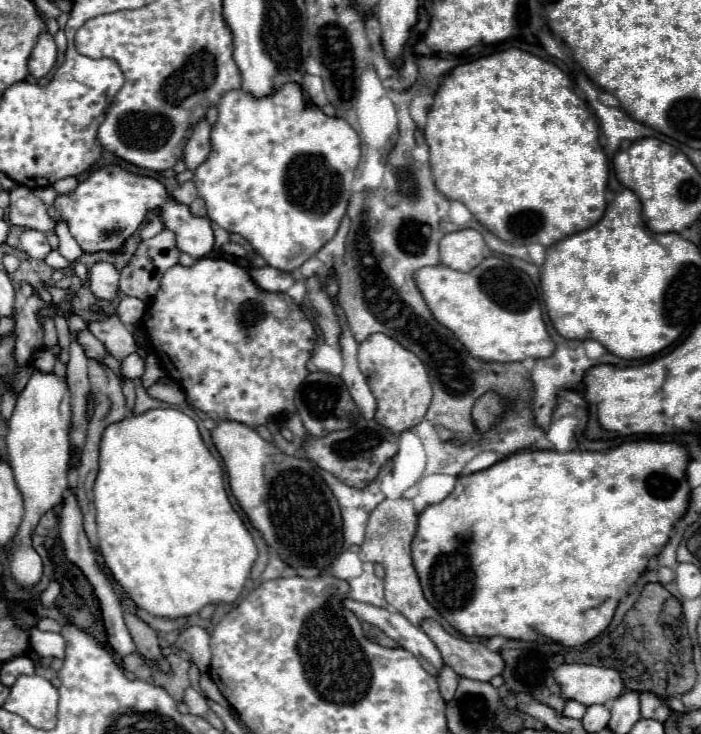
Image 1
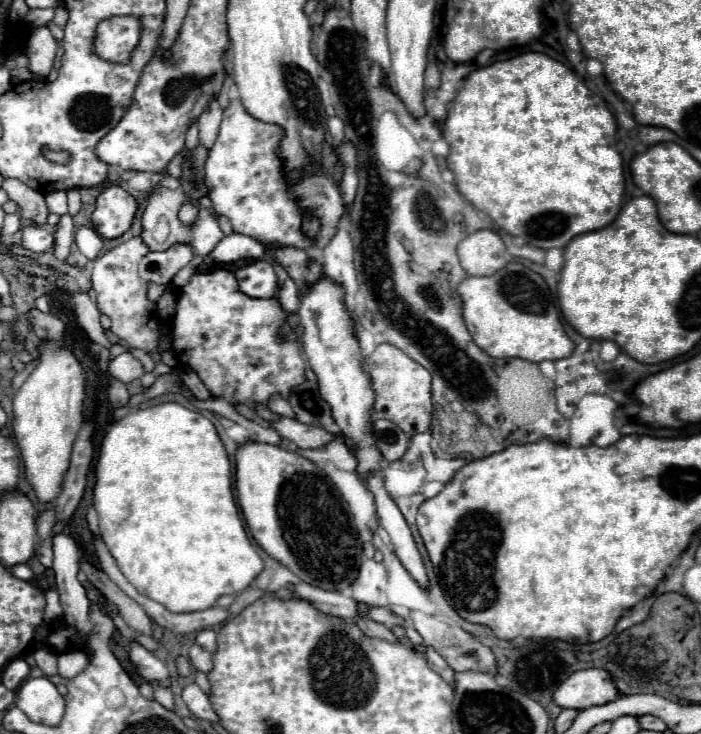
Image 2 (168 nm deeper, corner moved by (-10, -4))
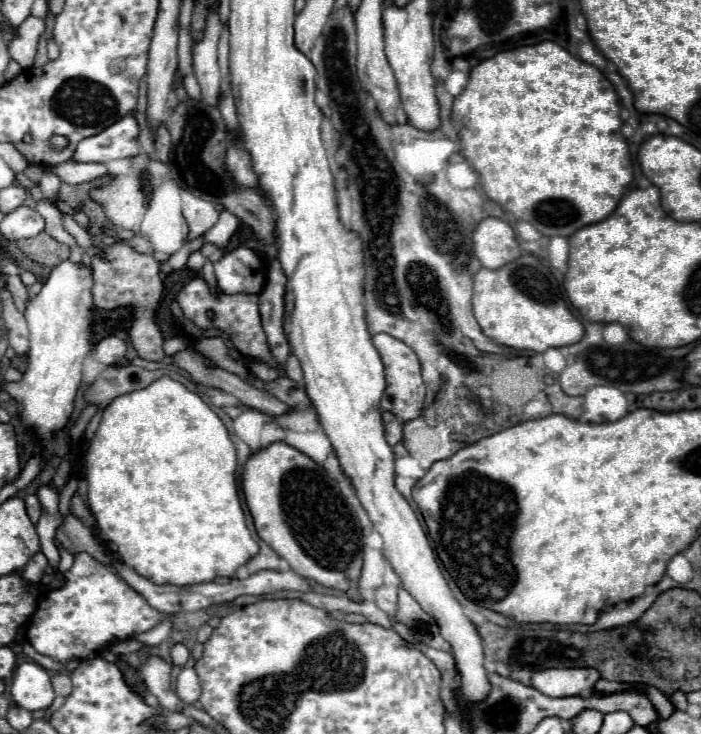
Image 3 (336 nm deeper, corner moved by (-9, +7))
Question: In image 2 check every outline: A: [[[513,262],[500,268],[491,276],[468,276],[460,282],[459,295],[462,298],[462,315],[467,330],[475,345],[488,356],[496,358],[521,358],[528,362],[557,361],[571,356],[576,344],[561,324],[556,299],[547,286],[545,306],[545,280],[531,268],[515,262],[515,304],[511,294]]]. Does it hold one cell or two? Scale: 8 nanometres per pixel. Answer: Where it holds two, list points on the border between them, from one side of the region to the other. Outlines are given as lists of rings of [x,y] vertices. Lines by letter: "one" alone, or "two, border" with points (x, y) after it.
A: one

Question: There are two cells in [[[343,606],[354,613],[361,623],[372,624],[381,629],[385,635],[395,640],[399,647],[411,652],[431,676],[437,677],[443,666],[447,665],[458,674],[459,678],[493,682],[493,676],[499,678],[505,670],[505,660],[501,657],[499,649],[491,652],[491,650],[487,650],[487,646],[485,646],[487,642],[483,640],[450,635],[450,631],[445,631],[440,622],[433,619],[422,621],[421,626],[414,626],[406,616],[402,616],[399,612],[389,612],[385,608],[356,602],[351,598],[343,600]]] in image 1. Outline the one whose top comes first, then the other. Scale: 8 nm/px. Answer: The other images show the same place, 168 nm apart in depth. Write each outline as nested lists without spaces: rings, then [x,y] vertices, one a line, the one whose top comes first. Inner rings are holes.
[[[351,598],[343,600],[343,606],[354,613],[361,623],[372,624],[381,629],[385,635],[395,640],[399,647],[411,652],[431,676],[437,677],[443,666],[446,666],[435,643],[422,632],[420,626],[411,624],[401,613],[389,612],[385,608],[356,602]]]
[[[433,619],[422,621],[422,632],[429,636],[429,639],[438,648],[441,653],[442,660],[445,665],[450,666],[451,669],[458,674],[458,677],[469,678],[481,682],[493,682],[493,676],[499,678],[503,670],[505,670],[505,660],[501,657],[499,649],[495,652],[487,650],[487,642],[477,639],[464,638],[462,636],[450,635],[450,631],[445,631],[440,622]]]

